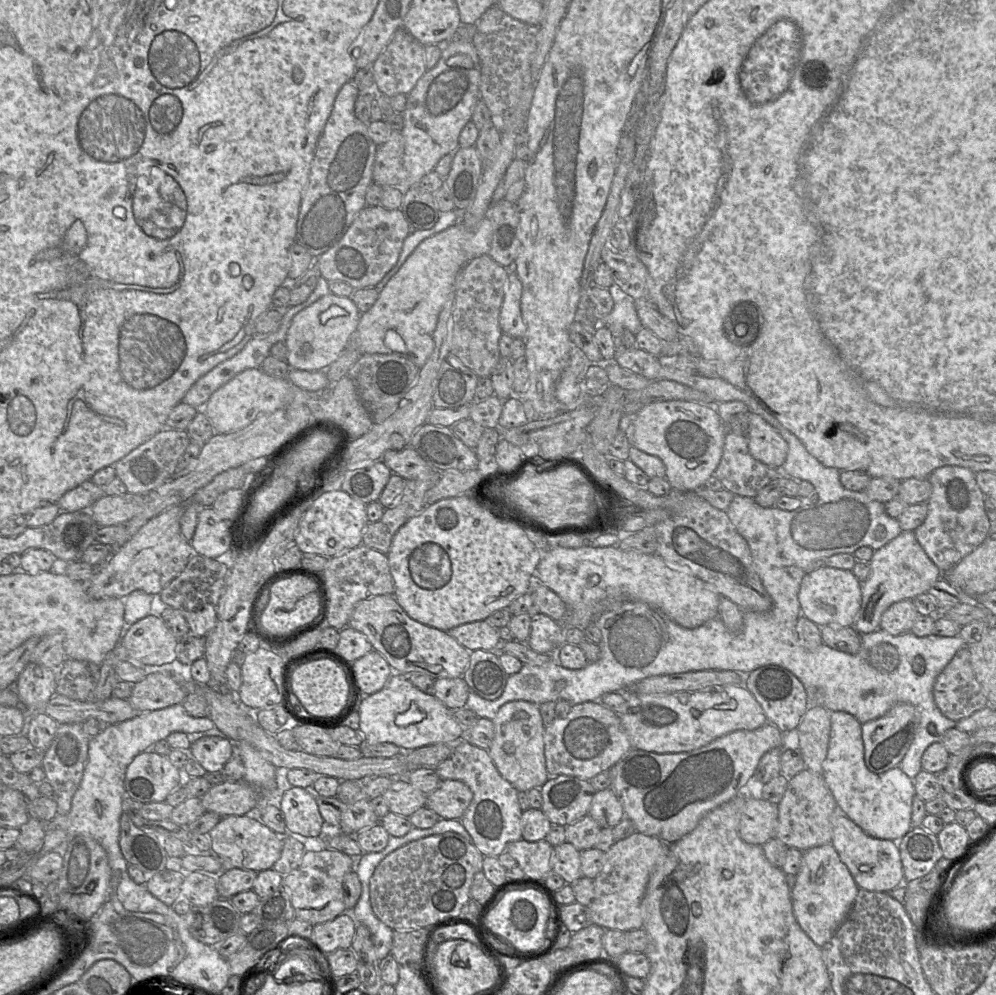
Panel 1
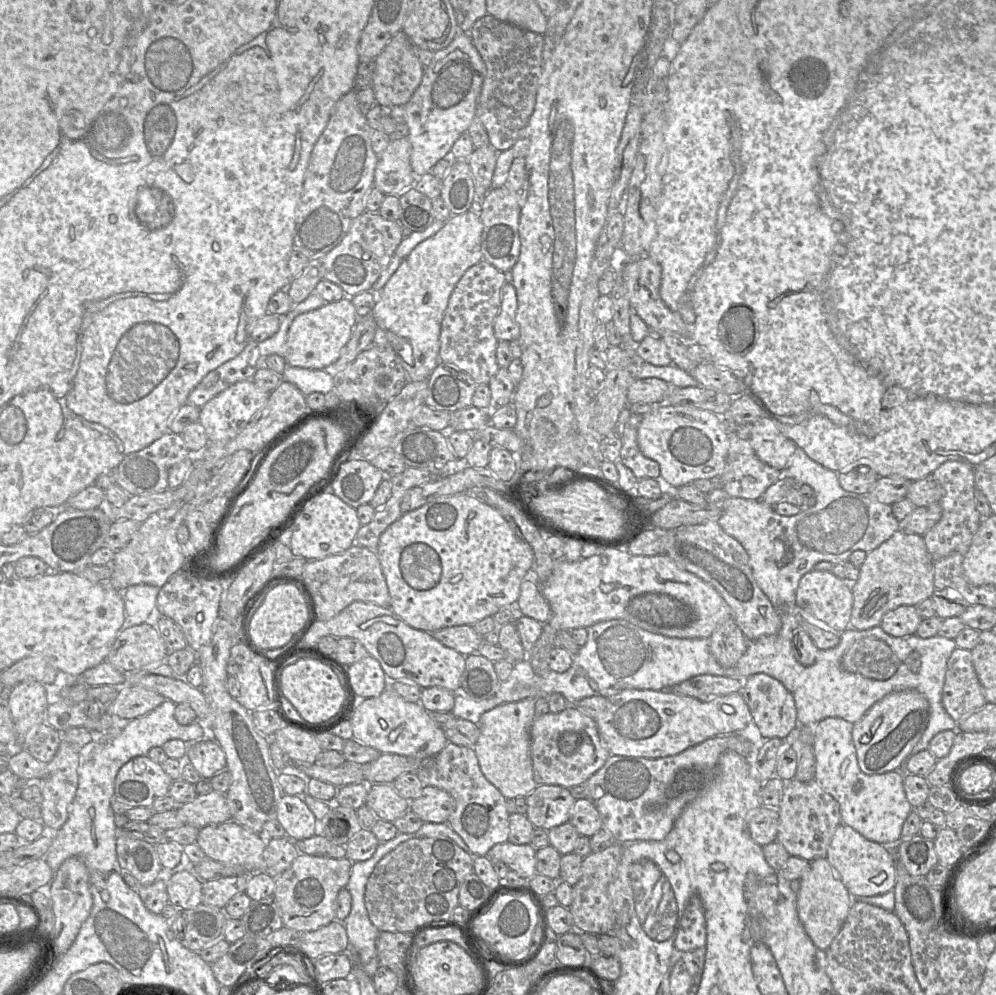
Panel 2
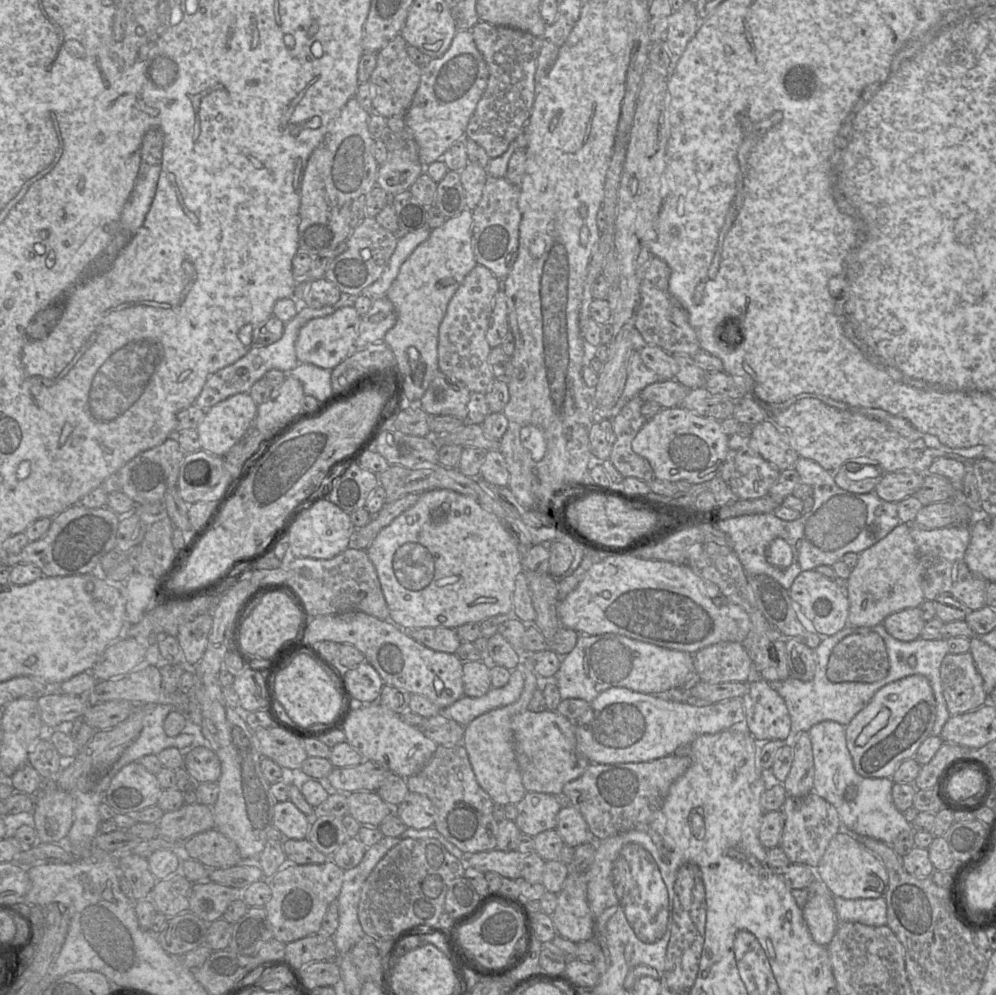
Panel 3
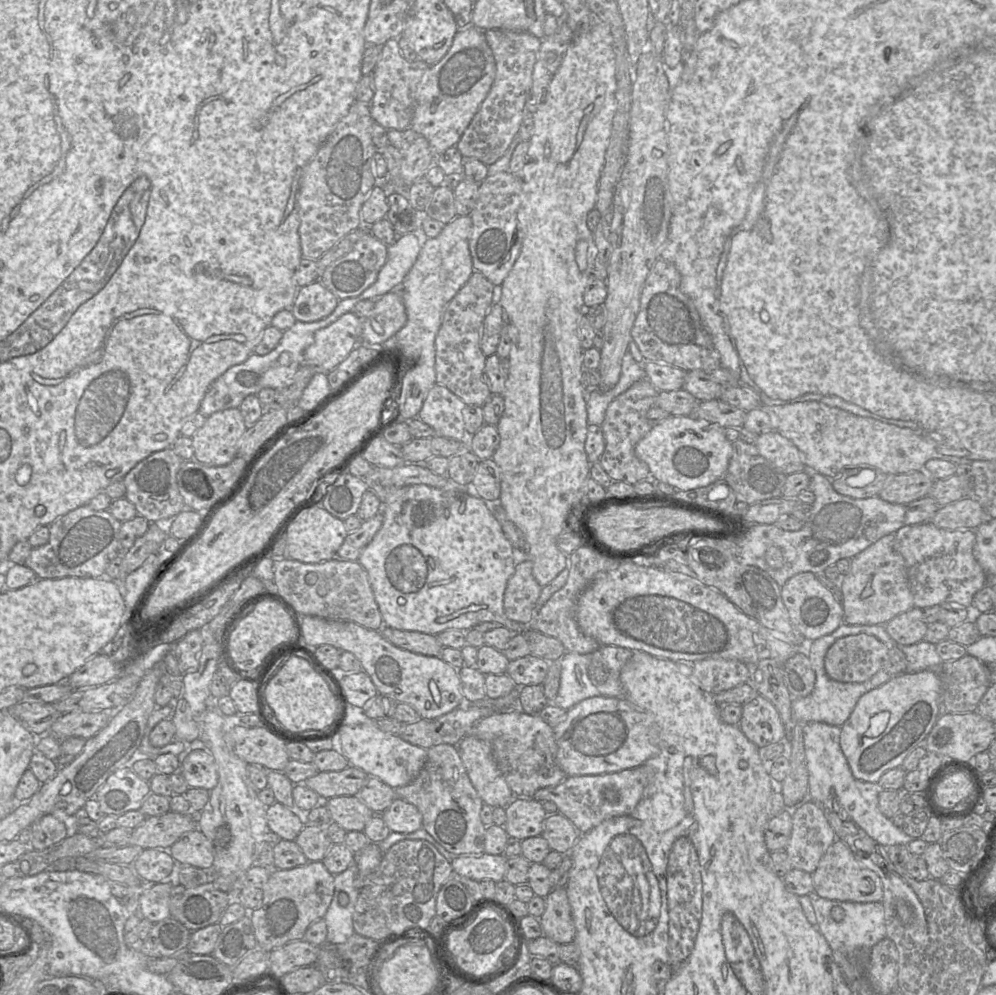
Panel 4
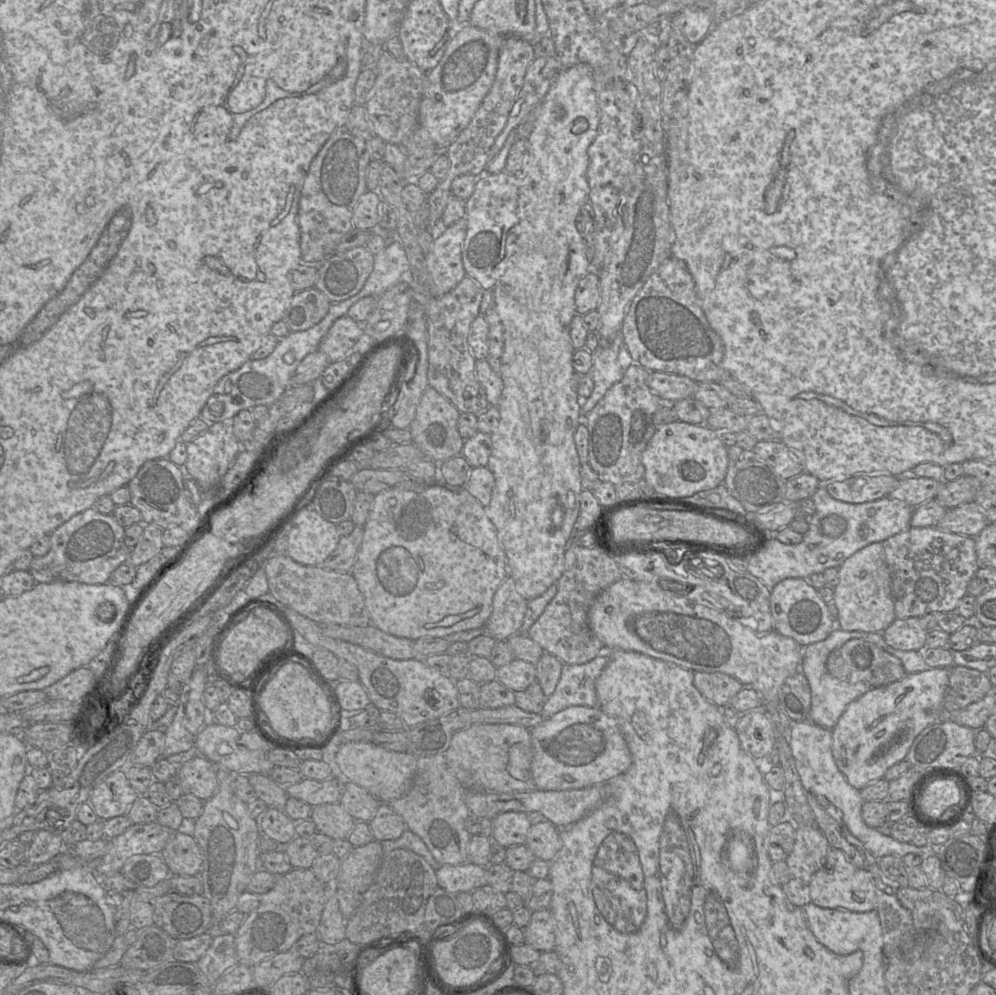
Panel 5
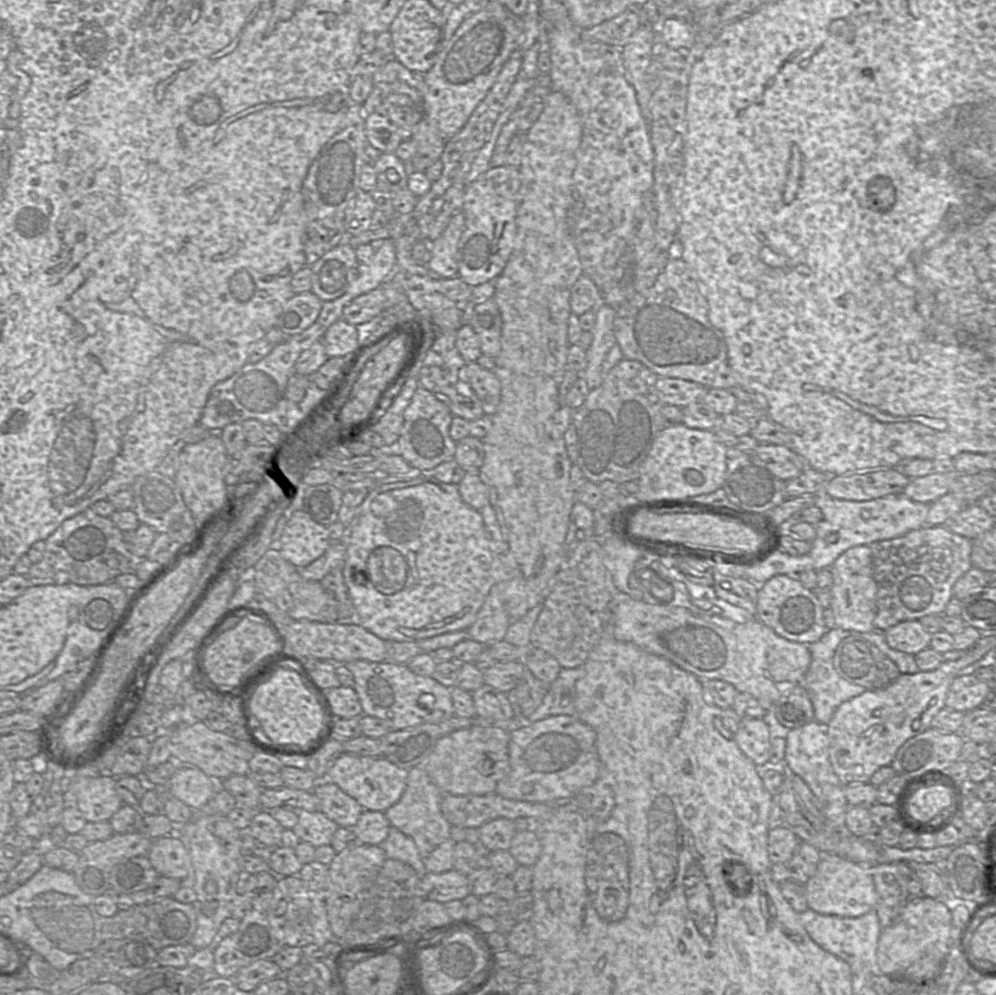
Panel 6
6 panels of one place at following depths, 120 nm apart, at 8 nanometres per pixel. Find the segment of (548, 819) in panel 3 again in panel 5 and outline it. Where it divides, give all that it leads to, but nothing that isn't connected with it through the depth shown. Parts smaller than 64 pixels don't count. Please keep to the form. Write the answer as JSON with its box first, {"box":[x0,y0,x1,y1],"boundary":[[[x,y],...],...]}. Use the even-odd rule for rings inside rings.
{"box":[492,811,532,848],"boundary":[[[508,811],[492,819],[492,840],[508,848],[525,844],[527,833],[532,826],[528,813]]]}

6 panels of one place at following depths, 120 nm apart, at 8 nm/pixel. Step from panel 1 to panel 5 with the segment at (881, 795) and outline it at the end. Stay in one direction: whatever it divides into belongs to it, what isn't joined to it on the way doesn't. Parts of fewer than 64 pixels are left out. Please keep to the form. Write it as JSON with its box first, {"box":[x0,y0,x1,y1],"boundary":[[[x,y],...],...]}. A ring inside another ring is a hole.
{"box":[790,719,936,859],"boundary":[[[809,719],[794,722],[790,729],[790,747],[795,759],[796,768],[801,783],[807,793],[815,796],[823,795],[840,812],[843,822],[849,831],[858,838],[864,847],[875,857],[882,858],[886,855],[904,857],[913,853],[925,859],[936,855],[936,849],[931,845],[917,847],[911,842],[899,842],[891,837],[881,834],[877,829],[865,824],[862,819],[862,806],[864,803],[860,790],[848,783],[843,773],[839,770],[832,754],[832,729],[821,727]]]}

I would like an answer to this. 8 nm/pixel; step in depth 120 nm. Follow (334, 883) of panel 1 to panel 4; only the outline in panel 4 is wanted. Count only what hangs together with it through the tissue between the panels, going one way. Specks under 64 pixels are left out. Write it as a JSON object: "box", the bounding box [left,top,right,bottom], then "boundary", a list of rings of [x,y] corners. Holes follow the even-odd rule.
{"box":[250,861,334,952],"boundary":[[[322,861],[291,869],[272,869],[262,887],[261,905],[250,912],[257,947],[270,952],[289,941],[301,940],[312,922],[324,917],[334,894],[334,875]]]}

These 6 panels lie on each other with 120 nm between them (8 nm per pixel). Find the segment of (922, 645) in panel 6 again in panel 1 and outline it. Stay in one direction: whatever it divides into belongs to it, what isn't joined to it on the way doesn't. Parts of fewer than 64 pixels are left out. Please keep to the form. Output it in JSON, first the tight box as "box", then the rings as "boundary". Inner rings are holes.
{"box":[880,599,919,635],"boundary":[[[905,599],[895,602],[882,614],[880,629],[891,635],[911,632],[919,615],[913,600]]]}

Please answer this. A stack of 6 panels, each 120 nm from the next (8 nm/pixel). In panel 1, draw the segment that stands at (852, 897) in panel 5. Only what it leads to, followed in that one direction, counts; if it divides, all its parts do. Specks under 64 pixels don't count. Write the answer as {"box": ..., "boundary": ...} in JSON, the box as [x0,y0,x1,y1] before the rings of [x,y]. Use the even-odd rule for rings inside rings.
{"box":[831,807,905,892],"boundary":[[[839,807],[833,817],[831,844],[841,861],[847,866],[859,889],[887,892],[905,881],[898,842],[870,837]]]}

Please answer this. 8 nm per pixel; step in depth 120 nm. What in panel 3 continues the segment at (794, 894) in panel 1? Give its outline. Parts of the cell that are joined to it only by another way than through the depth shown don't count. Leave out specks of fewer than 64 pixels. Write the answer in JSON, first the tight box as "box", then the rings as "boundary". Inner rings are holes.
{"box":[802,877,839,947],"boundary":[[[817,877],[808,890],[810,896],[802,915],[813,940],[827,947],[839,926],[834,895]]]}

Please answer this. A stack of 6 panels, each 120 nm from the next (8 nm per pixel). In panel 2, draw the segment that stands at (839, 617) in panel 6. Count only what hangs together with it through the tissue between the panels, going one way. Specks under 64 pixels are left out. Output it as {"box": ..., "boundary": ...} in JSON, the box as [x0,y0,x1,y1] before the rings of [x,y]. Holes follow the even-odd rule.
{"box":[850,529,935,630],"boundary":[[[903,529],[897,530],[888,540],[876,549],[867,553],[866,559],[860,566],[860,575],[855,583],[850,583],[853,593],[853,607],[850,617],[850,627],[857,630],[867,630],[880,625],[883,616],[901,606],[916,606],[921,601],[930,598],[935,591],[934,559],[928,552],[922,535],[908,533]]]}

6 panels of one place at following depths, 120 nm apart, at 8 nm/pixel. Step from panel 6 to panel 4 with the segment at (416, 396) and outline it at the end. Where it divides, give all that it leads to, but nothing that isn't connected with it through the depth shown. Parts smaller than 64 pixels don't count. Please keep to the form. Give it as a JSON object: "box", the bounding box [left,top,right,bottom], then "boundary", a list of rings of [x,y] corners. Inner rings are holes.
{"box":[418,383,468,442],"boundary":[[[436,383],[429,391],[418,418],[431,426],[436,436],[468,442],[463,410],[466,404],[443,385]]]}

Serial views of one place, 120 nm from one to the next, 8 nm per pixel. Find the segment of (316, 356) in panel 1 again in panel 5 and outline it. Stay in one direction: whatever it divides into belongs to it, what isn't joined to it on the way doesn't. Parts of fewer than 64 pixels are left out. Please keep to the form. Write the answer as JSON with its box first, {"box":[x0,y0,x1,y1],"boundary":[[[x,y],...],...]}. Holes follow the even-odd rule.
{"box":[318,315,363,363],"boundary":[[[345,315],[333,323],[318,350],[324,352],[329,363],[337,362],[351,352],[363,333],[362,324]]]}

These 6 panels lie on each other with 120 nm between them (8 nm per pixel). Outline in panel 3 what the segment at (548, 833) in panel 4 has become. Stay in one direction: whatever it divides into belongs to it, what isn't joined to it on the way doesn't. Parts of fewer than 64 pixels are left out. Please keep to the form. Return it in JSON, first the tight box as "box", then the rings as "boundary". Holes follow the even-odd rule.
{"box":[555,805,590,847],"boundary":[[[572,805],[561,808],[557,815],[555,830],[565,845],[577,847],[590,838],[587,822],[580,811]]]}

